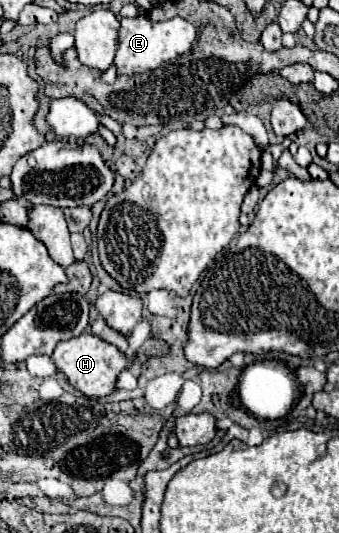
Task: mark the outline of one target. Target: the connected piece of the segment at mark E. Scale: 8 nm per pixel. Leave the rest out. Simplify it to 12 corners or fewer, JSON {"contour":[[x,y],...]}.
{"contour":[[122,18],[118,76],[156,70],[186,54],[196,26],[184,18]]}

